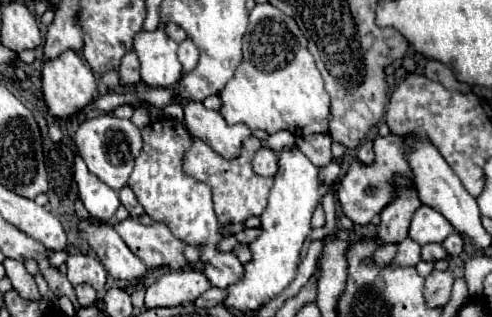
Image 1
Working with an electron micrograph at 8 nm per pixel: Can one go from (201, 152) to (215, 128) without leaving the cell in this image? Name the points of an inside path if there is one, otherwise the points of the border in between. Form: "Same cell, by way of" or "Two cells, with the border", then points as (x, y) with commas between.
Two cells, with the border (193, 137), (208, 143), (222, 157), (235, 159), (240, 155), (244, 139), (251, 134)

